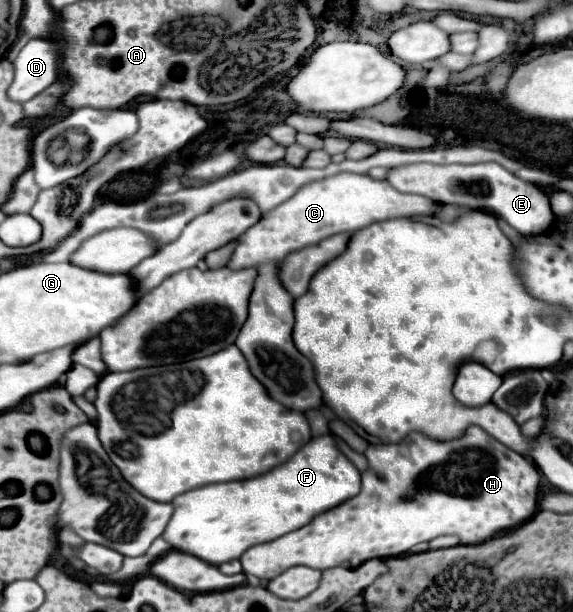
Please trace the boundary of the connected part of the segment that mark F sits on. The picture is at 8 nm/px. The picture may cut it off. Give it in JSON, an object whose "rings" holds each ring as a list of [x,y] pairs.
{"rings":[[[323,435],[309,441],[305,447],[301,447],[287,463],[277,465],[275,469],[263,475],[243,479],[243,481],[211,483],[175,497],[173,499],[175,511],[161,537],[165,537],[165,541],[169,541],[169,545],[177,551],[193,553],[193,557],[201,557],[211,565],[221,565],[225,561],[239,559],[253,545],[267,543],[289,531],[295,531],[297,527],[303,527],[315,515],[327,509],[333,509],[345,499],[351,499],[353,495],[357,495],[359,489],[361,489],[359,469],[335,447],[331,435]]]}

